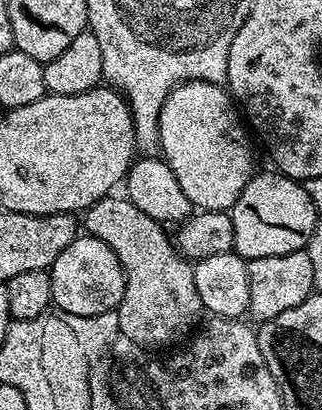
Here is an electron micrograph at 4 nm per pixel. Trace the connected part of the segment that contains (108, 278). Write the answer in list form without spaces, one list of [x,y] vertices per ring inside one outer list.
[[[78,234],[47,271],[51,278],[53,304],[62,312],[94,316],[112,312],[120,306],[125,286],[124,266],[120,264],[116,251],[97,237]]]

